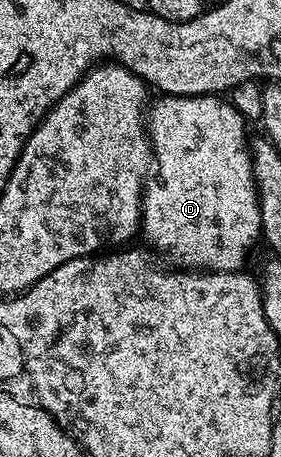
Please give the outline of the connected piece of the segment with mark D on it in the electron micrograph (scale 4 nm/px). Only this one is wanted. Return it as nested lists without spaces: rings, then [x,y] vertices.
[[[164,94],[156,99],[150,103],[145,118],[153,147],[153,176],[148,177],[143,191],[142,237],[147,237],[146,245],[156,255],[164,254],[172,267],[194,268],[199,272],[242,271],[247,253],[263,233],[247,138],[248,119],[230,100],[217,94],[198,94],[192,98]]]

